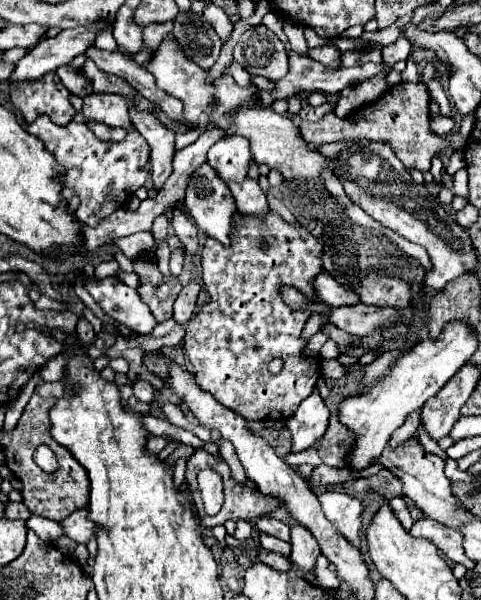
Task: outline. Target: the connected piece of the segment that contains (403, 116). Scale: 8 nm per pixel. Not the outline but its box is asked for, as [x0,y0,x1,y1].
[300,81,448,173]

